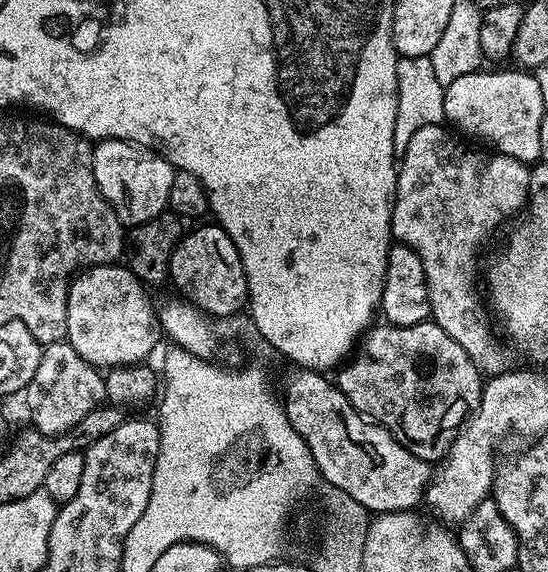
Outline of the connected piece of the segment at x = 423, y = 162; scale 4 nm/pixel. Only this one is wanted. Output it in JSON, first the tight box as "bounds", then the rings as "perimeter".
{"bounds":[391,124,531,366],"perimeter":[[[441,124],[423,126],[413,134],[405,155],[399,160],[391,236],[396,243],[413,249],[423,264],[432,323],[447,330],[447,334],[451,334],[451,338],[455,338],[455,342],[467,350],[478,366],[485,366],[493,356],[493,336],[485,325],[485,316],[477,301],[477,288],[473,285],[473,259],[488,232],[495,231],[508,216],[516,217],[524,209],[529,199],[531,168],[510,156],[490,154],[488,151],[476,152],[460,144],[456,138],[448,127]]]}

